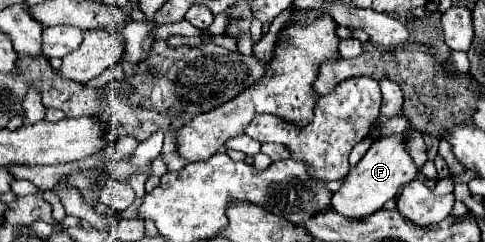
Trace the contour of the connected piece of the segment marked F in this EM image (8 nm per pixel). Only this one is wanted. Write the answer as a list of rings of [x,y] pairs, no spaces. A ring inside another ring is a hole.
[[[405,132],[377,138],[371,144],[371,148],[367,150],[367,154],[361,158],[361,162],[351,168],[345,186],[339,192],[335,192],[335,196],[331,198],[331,204],[333,204],[335,212],[349,216],[349,218],[369,216],[369,214],[381,210],[387,200],[395,198],[399,188],[403,184],[411,182],[417,176],[417,172],[419,170],[409,154],[409,148],[407,148],[407,134]]]

